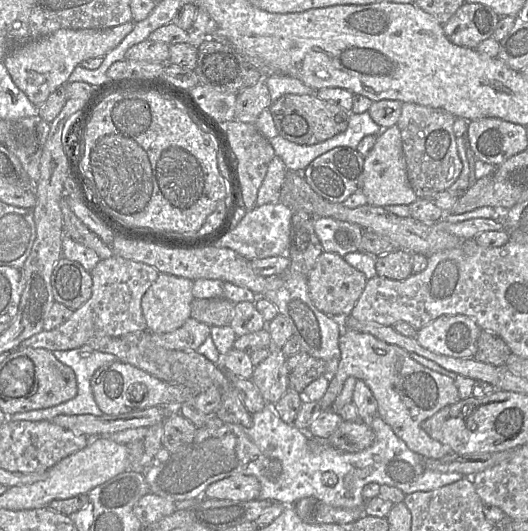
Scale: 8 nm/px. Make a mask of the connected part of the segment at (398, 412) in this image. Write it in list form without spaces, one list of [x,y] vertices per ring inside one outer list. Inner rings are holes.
[[[353,329],[342,331],[339,349],[340,361],[337,371],[319,401],[321,411],[333,409],[333,403],[346,379],[352,376],[368,386],[377,402],[377,416],[391,427],[395,435],[412,452],[425,460],[439,460],[451,454],[446,446],[431,438],[422,429],[421,424],[444,407],[460,400],[453,379],[424,367],[413,360],[406,350]]]

